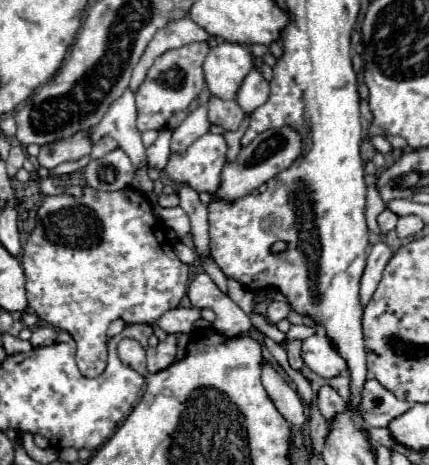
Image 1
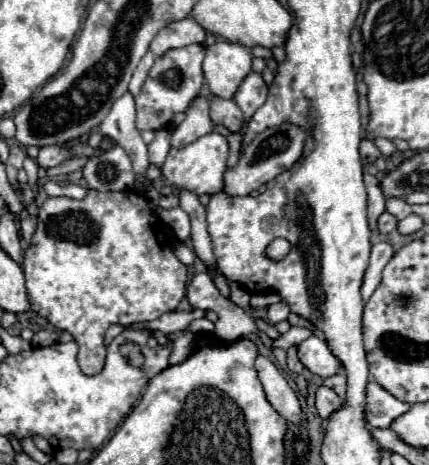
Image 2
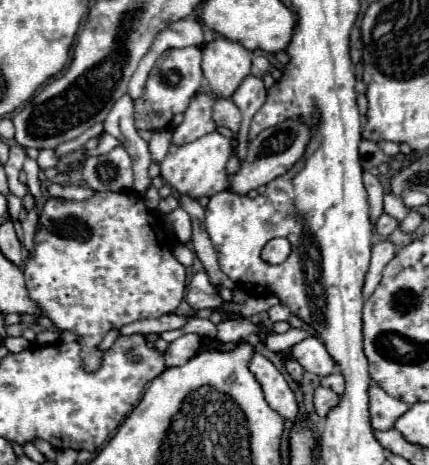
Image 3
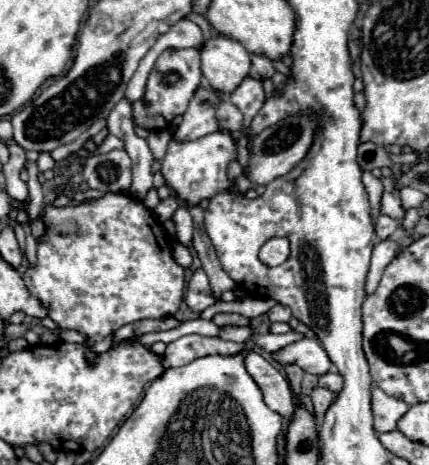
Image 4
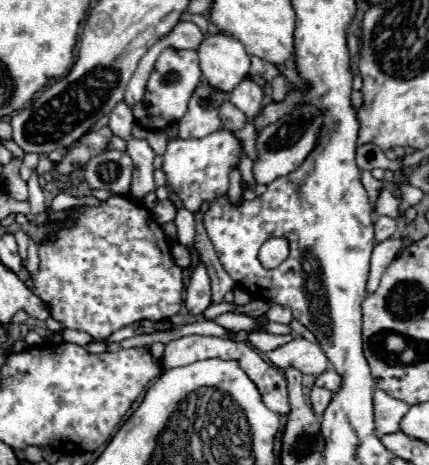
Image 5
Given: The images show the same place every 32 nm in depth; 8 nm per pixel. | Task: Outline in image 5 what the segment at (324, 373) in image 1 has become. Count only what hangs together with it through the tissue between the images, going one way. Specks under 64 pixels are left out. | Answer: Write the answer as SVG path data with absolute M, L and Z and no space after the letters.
M294 338L288 344L282 344L280 348L266 352L266 358L278 370L296 368L302 374L312 376L318 376L328 368L328 358L324 356L322 348L316 342L308 342L304 338Z

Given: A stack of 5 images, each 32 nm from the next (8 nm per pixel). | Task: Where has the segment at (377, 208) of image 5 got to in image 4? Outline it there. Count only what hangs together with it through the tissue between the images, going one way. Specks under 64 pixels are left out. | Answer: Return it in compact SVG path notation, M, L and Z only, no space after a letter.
M384 192L382 200L380 200L380 214L392 216L394 220L402 220L404 218L404 208L398 196L394 196L392 192Z

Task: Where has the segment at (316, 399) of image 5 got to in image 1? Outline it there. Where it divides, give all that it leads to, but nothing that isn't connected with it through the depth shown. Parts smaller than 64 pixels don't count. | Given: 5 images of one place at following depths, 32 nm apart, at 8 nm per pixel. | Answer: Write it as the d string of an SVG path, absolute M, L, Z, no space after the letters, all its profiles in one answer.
M322 386L322 388L318 390L318 400L316 400L316 404L318 404L318 408L320 408L320 412L322 412L322 416L324 416L326 420L334 420L336 414L340 414L340 412L346 410L346 402L344 402L344 400L338 396L338 392L336 392L334 388L330 388L330 386Z

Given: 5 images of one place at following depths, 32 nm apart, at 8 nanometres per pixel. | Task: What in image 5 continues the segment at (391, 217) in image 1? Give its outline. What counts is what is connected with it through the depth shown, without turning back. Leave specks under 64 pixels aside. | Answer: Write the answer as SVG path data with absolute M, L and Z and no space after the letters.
M380 216L374 224L374 238L376 242L384 242L388 238L392 238L392 234L396 232L396 222L394 218L388 218L388 216Z

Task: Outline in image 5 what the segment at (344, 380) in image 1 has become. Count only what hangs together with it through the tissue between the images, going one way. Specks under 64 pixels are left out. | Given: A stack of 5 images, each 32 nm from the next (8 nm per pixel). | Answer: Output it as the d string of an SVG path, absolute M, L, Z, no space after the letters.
M328 368L320 376L316 376L314 386L322 386L322 388L328 388L330 392L336 392L340 388L340 376L332 368Z

